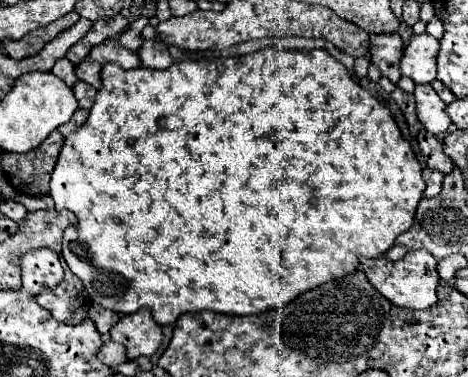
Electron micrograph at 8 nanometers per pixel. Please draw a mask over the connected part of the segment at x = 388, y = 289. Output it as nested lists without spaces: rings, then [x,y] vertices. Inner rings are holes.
[[[414,250],[396,262],[386,260],[386,258],[372,258],[372,260],[366,258],[366,260],[360,260],[360,266],[366,272],[370,284],[390,302],[402,308],[424,310],[424,308],[430,308],[438,300],[436,288],[440,284],[440,276],[436,270],[436,262],[438,260],[428,250]]]

